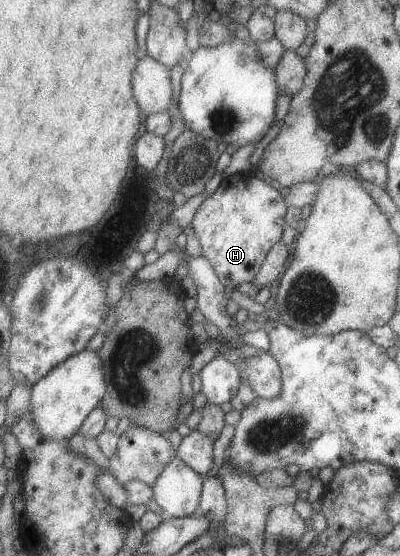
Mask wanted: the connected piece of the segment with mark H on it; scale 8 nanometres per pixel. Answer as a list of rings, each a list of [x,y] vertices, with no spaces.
[[[254,172],[236,173],[222,178],[216,190],[202,200],[192,217],[191,226],[201,246],[202,256],[210,263],[223,287],[235,288],[241,282],[250,282],[254,278],[266,252],[282,236],[287,208],[278,187]]]

